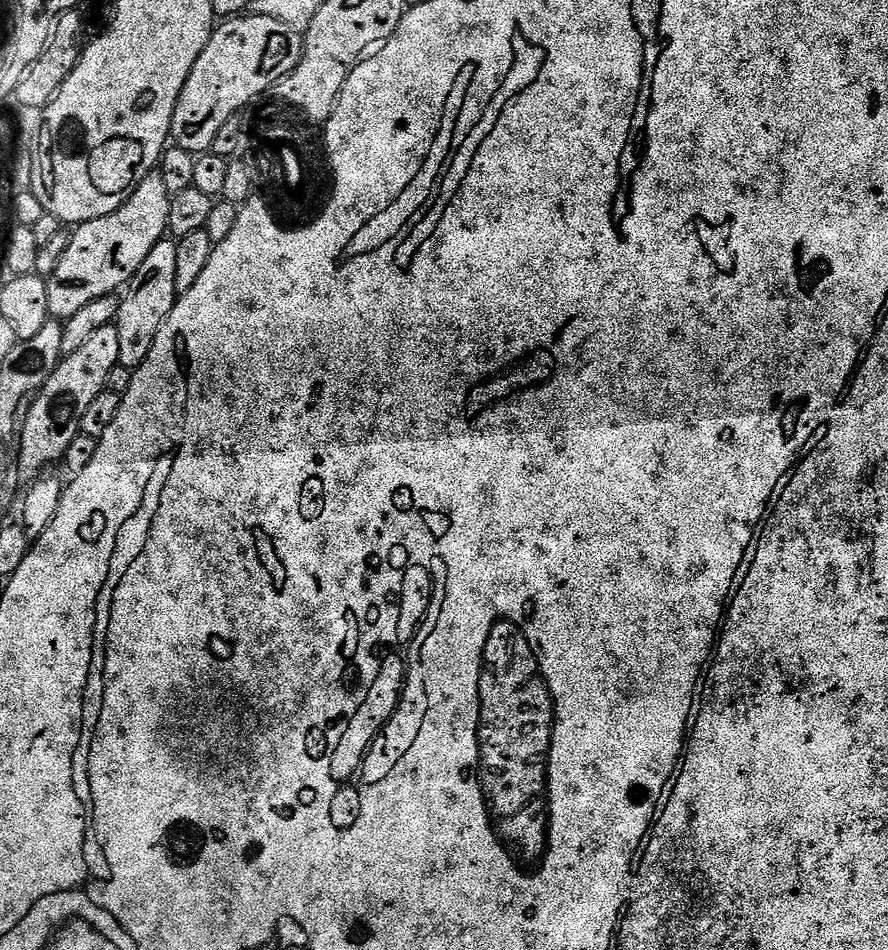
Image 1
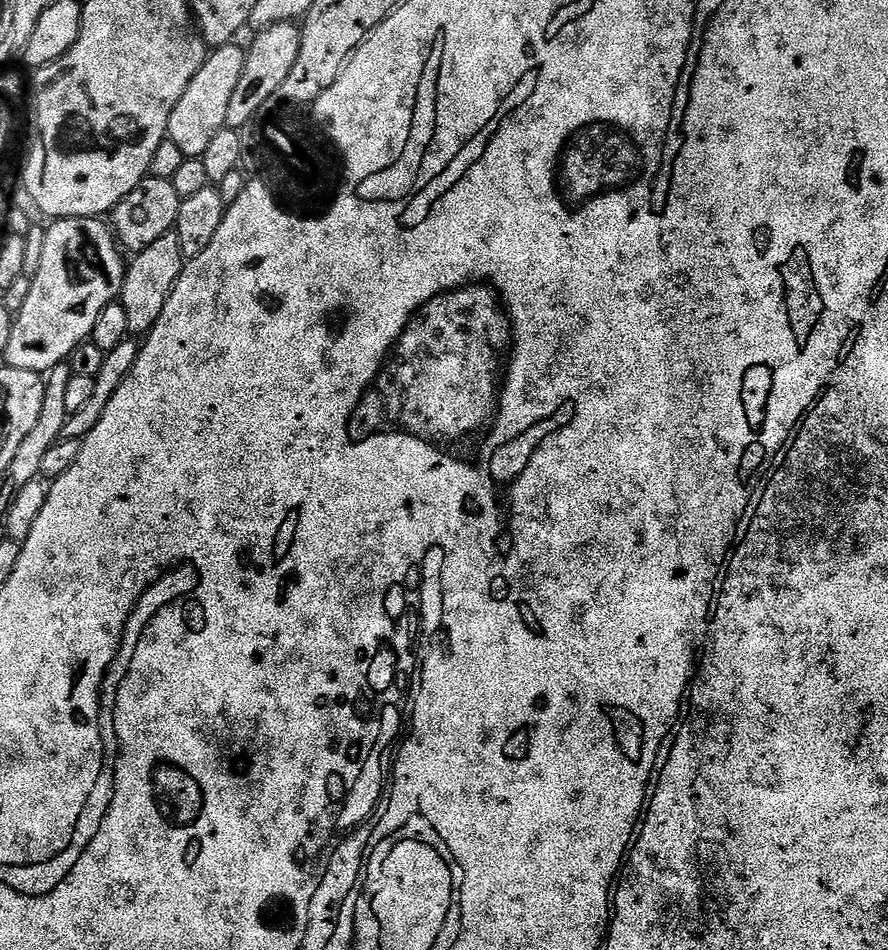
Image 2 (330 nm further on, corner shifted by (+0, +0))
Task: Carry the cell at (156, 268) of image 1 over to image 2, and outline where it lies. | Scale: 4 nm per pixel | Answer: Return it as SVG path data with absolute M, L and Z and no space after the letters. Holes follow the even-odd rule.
M175 231L168 232L158 242L150 242L146 250L131 257L124 274L124 285L118 297L118 303L126 310L128 331L133 337L144 338L158 322L178 278L185 266L182 246L178 246Z

